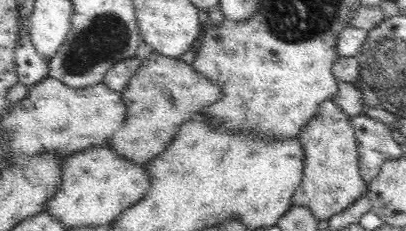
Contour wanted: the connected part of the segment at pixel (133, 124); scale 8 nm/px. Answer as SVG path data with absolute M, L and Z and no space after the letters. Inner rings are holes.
M154 50L141 60L141 66L122 89L121 97L128 106L124 124L109 138L106 146L113 147L120 155L134 163L148 163L156 158L173 141L178 129L205 106L216 102L224 95L220 83L202 76L197 68L182 59L164 57Z

